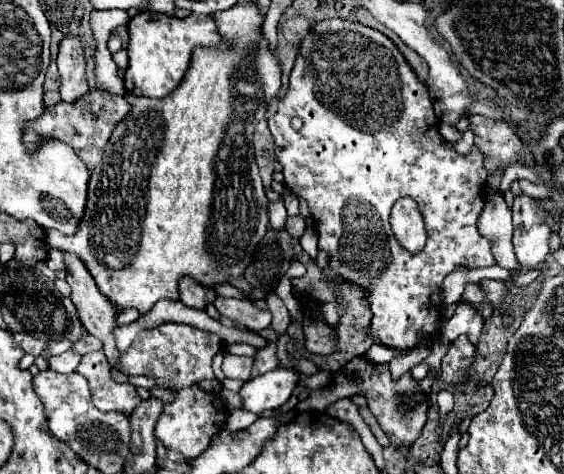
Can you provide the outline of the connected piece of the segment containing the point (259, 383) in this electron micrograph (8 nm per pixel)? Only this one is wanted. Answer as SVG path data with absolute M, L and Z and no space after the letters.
M277 366L275 370L261 374L257 378L251 378L239 392L243 396L245 410L263 414L283 406L291 398L299 380L301 374L295 368L283 366Z

